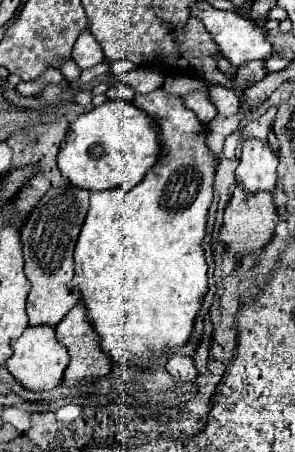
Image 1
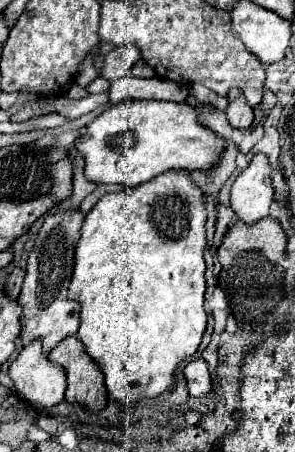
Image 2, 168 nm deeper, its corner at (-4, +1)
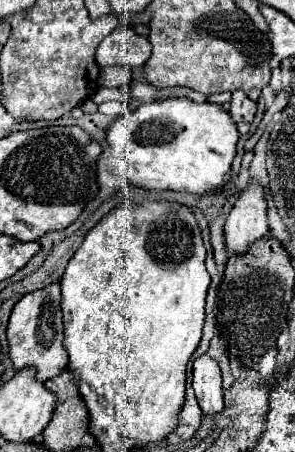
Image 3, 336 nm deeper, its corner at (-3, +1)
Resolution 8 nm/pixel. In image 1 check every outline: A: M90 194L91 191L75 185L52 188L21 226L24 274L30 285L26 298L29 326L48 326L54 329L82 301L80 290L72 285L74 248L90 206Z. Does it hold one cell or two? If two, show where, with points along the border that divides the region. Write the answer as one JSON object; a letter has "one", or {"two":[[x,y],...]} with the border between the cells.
{"A":"one"}

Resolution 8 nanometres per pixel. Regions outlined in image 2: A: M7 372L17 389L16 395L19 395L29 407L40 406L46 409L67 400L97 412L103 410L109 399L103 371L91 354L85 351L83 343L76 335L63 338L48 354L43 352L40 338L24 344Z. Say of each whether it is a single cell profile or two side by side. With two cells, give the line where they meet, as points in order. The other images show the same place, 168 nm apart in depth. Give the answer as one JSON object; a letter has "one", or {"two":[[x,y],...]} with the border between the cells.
{"A":{"two":[[48,354],[49,360],[52,363],[58,364],[66,376],[64,399]]}}

